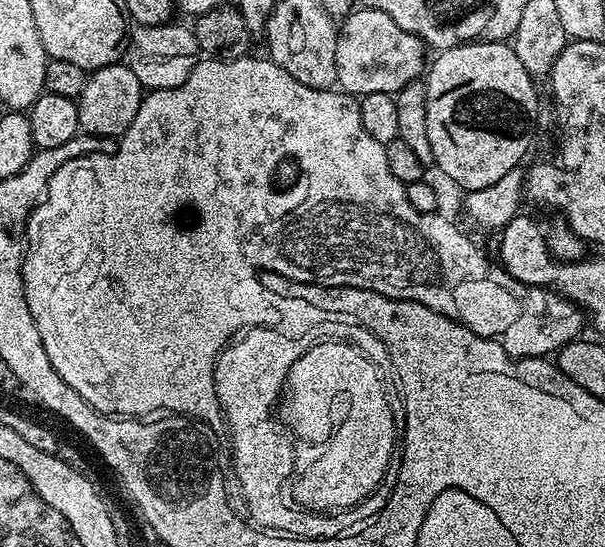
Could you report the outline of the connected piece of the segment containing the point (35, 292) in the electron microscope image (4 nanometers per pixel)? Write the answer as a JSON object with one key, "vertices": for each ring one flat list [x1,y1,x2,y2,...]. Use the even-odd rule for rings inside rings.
{"vertices":[[204,57,197,62,195,69,190,73,190,77,186,77,186,81,182,81,182,85,171,87,170,89,162,89,161,91,149,90,140,100,140,108,134,117,134,121,130,121,130,125,124,130,124,134,119,136,116,151,109,155,106,153,98,153,97,155,85,154,82,157,74,157,74,161,66,161,66,165,62,165,62,169,58,169,58,173,54,173,54,177,50,177,48,187,44,190,44,198,36,204,36,208,30,213,26,224,26,246,24,248,24,296,26,297,26,305,30,309,30,317,34,317,34,325,38,325,38,333,42,337,42,345,46,349,46,357,50,357,50,365,54,365,58,377,62,377,62,381,66,381,66,385,70,385,70,389,74,389,74,393,78,393,78,397,86,400,101,415,148,417,151,416,148,415,151,411,174,411,173,413,178,415,187,415,194,419,201,419,204,423,219,424,222,414,214,383,218,349,221,348,221,343,224,343,225,336,243,332,257,322,256,299,258,303,258,293,256,297,256,291,258,292,258,273,262,271,282,273,282,277,292,279,296,283,317,283,327,287,370,289,374,293,382,293,391,299,409,299,415,303,421,303,430,309,434,309,434,313,442,313,454,320,455,323,462,324,466,329,470,329,482,337,494,340,499,340,502,337,506,353,511,359,538,359,551,356,583,332,580,330,583,329,584,323,586,327,586,315,575,303,571,303,569,299,565,299,557,291,549,291,546,287,526,285,522,281,510,277,508,270,499,262,493,261,493,263,488,263,487,257,480,252,479,245,466,232,459,231,444,216,444,213,423,215,418,213,418,209,414,209,414,205,410,205,409,199,406,198,405,183,398,181,398,177,394,177,394,173,390,173,390,164,386,162,384,144,374,141,374,137,370,137,370,133,366,133,366,128,362,125,362,113,360,112,357,96,350,95,348,92,339,89,307,87,302,85,302,81,298,81,298,77,290,77,290,73,286,73,286,69,282,69,277,63,273,63,271,58,252,58,218,59,215,57],[283,163,293,163,296,166,296,180,289,187,280,187,279,181,276,180,280,175,280,166]]}

